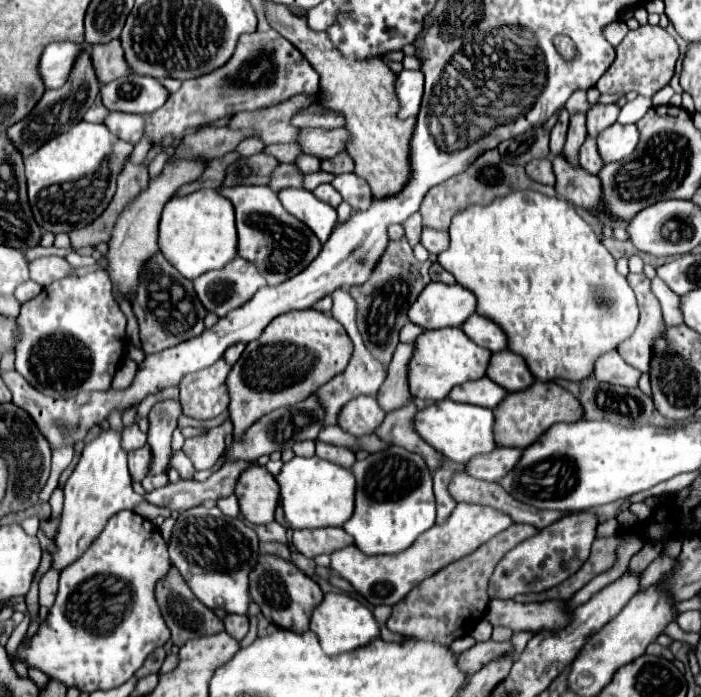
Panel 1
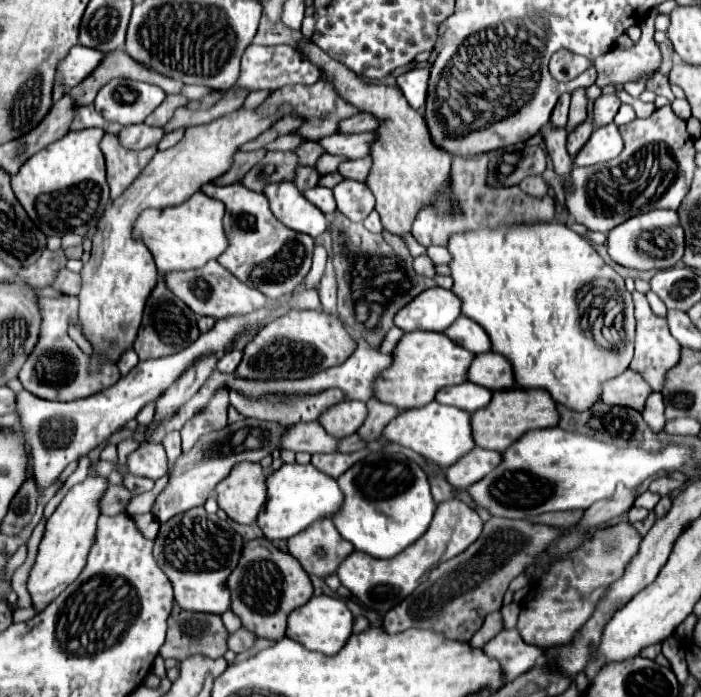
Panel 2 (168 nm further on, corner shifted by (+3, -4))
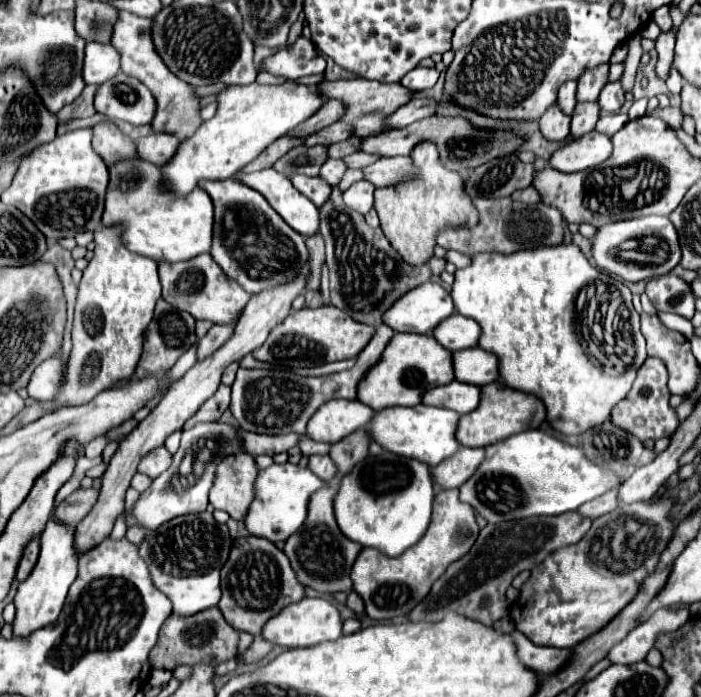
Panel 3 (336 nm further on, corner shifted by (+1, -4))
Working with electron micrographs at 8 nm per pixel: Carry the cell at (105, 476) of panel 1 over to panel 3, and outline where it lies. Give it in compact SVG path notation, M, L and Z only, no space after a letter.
M50 520L46 524L46 530L40 536L40 558L28 580L24 580L18 586L18 592L14 596L16 606L16 618L12 624L12 636L24 638L32 632L46 628L48 624L56 622L60 616L60 610L64 606L66 594L70 584L74 582L78 572L78 558L74 550L74 528L58 524L56 520Z

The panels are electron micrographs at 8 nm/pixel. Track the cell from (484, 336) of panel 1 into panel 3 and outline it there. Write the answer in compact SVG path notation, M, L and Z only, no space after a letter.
M452 314L450 320L440 322L432 330L432 336L440 344L444 344L444 348L448 348L450 352L464 350L478 344L480 326L472 318L464 318L462 314Z

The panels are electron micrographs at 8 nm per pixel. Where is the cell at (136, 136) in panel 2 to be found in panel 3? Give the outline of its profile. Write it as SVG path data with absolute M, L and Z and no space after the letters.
M150 134L136 140L138 154L156 166L166 164L178 146L180 146L180 140L172 134Z

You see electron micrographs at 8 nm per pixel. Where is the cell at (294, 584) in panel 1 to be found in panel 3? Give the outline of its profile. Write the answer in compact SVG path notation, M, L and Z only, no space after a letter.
M258 536L234 540L230 556L222 568L220 590L222 598L218 608L222 610L228 624L252 636L260 636L262 626L284 606L304 598L304 586L300 586L296 580L286 554L278 550L270 540Z

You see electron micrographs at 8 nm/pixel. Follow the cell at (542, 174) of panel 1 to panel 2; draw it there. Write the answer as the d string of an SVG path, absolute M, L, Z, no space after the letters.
M530 176L530 178L522 180L518 186L520 186L526 194L530 194L530 196L544 196L544 194L548 192L548 186L546 186L546 182L542 180L542 176Z

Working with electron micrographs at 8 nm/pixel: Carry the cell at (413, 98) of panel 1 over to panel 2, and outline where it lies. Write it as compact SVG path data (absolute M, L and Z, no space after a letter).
M414 68L396 78L398 88L414 110L422 110L426 102L426 86L428 86L428 68Z

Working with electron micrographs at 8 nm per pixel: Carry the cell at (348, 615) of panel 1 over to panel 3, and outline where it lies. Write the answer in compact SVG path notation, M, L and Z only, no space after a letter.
M302 598L296 604L288 604L284 612L272 616L268 624L264 626L262 638L284 646L284 648L298 648L298 646L314 646L326 640L336 640L342 636L342 620L338 610L324 598Z

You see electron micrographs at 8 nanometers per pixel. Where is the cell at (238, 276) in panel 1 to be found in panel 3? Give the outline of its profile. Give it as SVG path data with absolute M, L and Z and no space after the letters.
M200 254L194 260L184 260L176 264L158 262L160 284L162 284L162 298L168 300L174 308L180 308L192 314L196 320L210 320L214 324L228 324L238 318L250 300L250 294L240 288L234 280L230 280L220 266L212 260L210 254Z

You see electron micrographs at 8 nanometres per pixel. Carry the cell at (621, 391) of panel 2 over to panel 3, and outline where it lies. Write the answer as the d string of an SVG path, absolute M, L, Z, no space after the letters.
M646 358L642 368L638 370L638 378L630 390L630 394L612 410L612 424L632 432L638 440L658 440L664 436L672 436L678 428L680 420L676 410L670 406L670 392L668 392L668 372L664 362L658 358Z

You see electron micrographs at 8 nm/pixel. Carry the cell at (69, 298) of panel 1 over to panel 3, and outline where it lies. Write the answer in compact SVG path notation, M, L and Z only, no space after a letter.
M54 356L50 360L44 360L32 374L28 382L28 394L34 400L52 400L60 388L62 374L64 374L64 362Z

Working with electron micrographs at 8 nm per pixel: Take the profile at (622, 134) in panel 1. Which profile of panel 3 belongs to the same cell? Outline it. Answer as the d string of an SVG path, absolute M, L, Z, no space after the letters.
M588 132L580 138L564 142L550 158L550 166L572 174L598 166L612 154L612 140L600 132Z

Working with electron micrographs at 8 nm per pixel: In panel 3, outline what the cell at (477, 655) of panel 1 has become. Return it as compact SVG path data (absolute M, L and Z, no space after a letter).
M512 632L516 646L518 646L518 656L522 660L522 664L538 674L546 674L552 676L552 672L556 672L556 668L560 668L560 664L564 664L564 660L568 660L568 656L572 654L572 650L562 650L562 648L544 648L544 646L534 646L526 636L522 636L520 632Z

